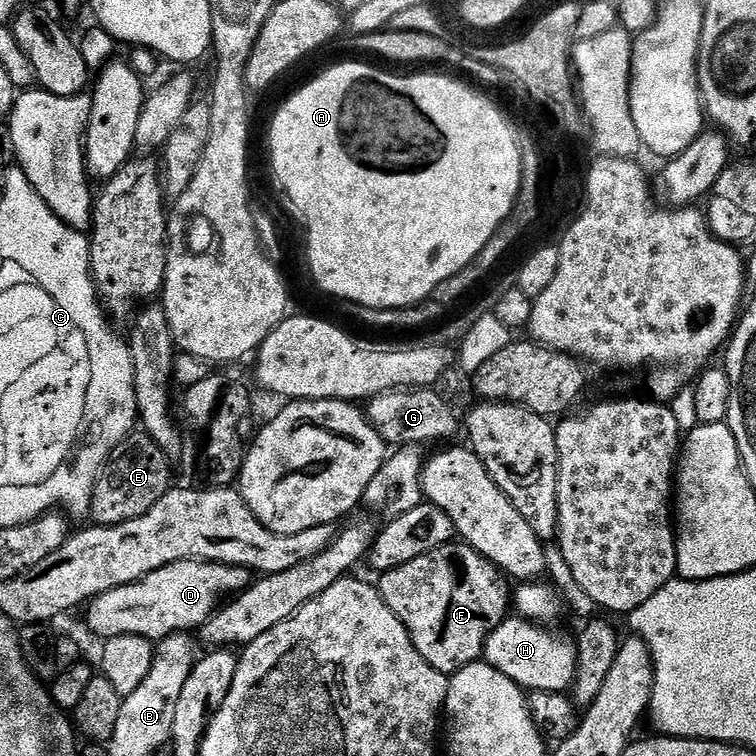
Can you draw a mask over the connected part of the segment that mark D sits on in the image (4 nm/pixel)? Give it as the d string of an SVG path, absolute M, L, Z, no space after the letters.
M179 560L162 566L126 586L118 586L114 590L98 594L87 605L86 628L96 638L102 636L163 638L173 636L176 632L192 632L212 619L223 596L228 598L233 594L240 594L249 587L248 576L250 576L249 569L234 564L207 560Z

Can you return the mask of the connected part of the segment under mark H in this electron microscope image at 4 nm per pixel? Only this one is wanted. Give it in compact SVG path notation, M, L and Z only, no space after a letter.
M527 618L503 620L490 634L483 659L491 668L506 674L520 688L532 692L567 693L576 678L576 665L580 663L578 644L573 637L571 640L548 628L551 627Z

